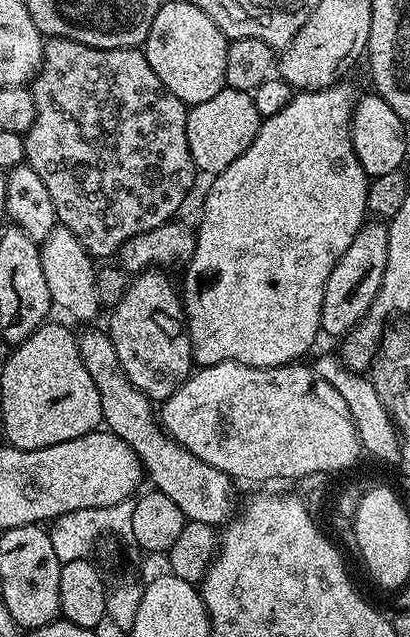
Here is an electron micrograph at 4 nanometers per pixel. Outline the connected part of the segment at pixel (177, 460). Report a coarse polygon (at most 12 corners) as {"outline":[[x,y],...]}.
{"outline":[[108,332],[77,346],[104,428],[186,521],[224,526],[234,482],[159,427]]}

